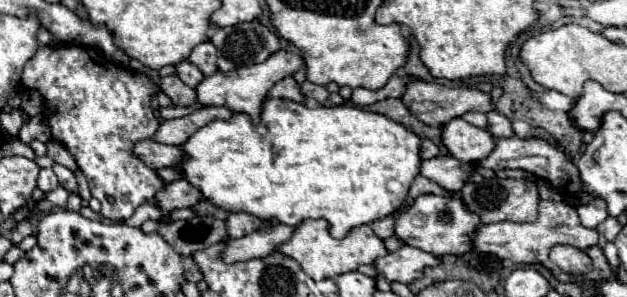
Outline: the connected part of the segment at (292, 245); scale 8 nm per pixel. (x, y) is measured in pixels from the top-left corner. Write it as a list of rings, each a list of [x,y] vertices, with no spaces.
[[[306,219],[298,225],[292,239],[280,245],[278,251],[296,259],[302,265],[304,273],[310,275],[314,281],[322,281],[328,277],[334,279],[342,273],[356,271],[360,265],[374,265],[374,259],[388,253],[388,249],[384,247],[384,241],[368,225],[352,229],[350,235],[346,235],[344,239],[334,239],[328,229],[330,227],[324,219]]]

